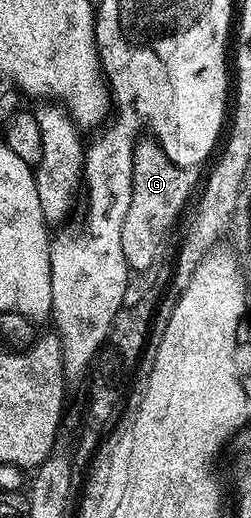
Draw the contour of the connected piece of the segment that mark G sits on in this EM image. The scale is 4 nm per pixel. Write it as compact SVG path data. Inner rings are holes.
M150 137L139 138L134 145L134 160L132 161L132 201L128 201L128 213L124 213L124 225L120 229L120 245L124 245L124 257L131 272L149 272L157 264L159 256L163 254L162 246L178 219L178 214L186 207L190 194L194 191L194 179L189 170L178 167L164 153L158 142Z

